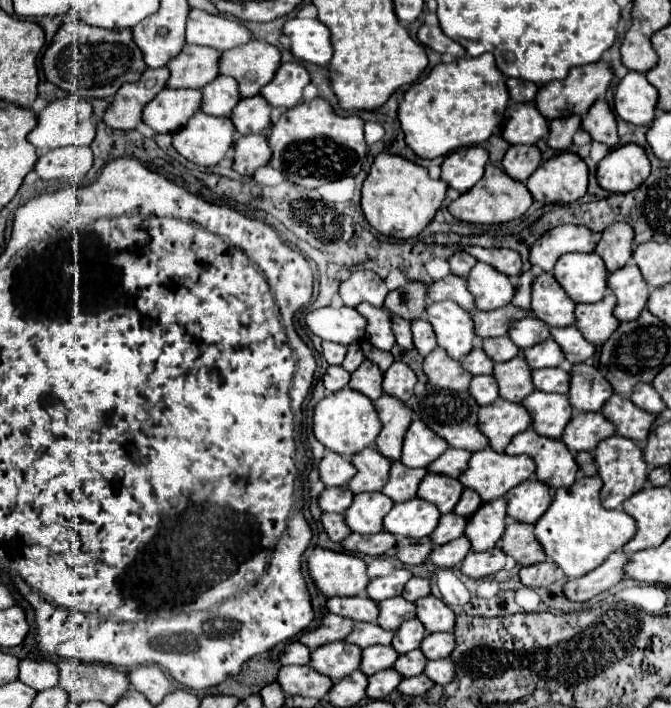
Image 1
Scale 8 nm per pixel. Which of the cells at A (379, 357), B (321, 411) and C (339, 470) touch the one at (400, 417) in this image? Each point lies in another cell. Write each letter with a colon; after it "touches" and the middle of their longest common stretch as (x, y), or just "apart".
A: apart
B: touches (379, 422)
C: apart

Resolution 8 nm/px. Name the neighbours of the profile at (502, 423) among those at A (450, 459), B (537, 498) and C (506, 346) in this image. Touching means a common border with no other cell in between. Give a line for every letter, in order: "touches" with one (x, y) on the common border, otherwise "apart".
A: apart
B: apart
C: apart

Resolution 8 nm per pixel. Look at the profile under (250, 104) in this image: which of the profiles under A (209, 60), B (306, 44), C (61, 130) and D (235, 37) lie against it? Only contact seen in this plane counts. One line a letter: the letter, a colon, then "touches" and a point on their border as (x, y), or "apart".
A: apart
B: apart
C: apart
D: apart

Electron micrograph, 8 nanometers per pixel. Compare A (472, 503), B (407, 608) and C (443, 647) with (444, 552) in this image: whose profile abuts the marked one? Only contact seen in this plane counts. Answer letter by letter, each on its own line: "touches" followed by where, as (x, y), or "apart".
A: apart
B: apart
C: apart

